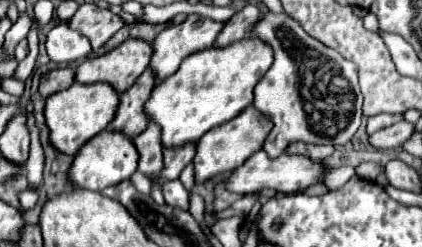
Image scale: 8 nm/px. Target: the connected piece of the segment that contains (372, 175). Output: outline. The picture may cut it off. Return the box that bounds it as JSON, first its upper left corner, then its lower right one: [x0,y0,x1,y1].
[356,162,382,180]

